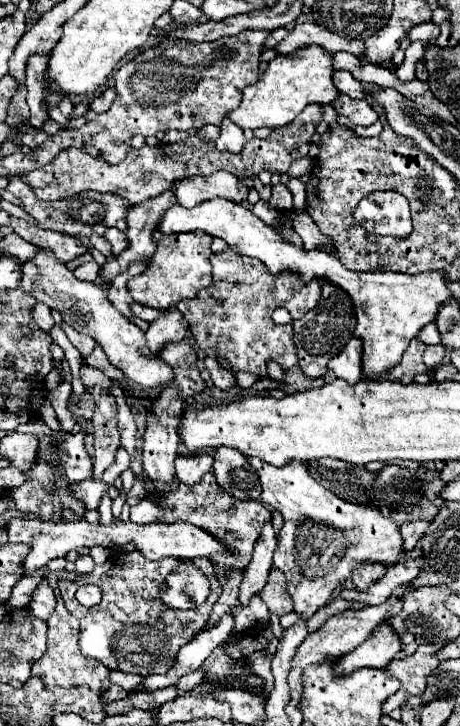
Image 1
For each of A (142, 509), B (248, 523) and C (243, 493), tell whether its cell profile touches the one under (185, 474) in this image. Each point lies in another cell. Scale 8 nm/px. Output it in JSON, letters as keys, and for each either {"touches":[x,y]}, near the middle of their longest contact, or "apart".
{"A":"apart","B":{"touches":[197,482]},"C":{"touches":[213,461]}}

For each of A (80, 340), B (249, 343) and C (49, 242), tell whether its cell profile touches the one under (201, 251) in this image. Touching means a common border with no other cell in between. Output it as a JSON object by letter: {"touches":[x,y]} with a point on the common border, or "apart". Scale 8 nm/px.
{"A":"apart","B":{"touches":[202,289]},"C":"apart"}

